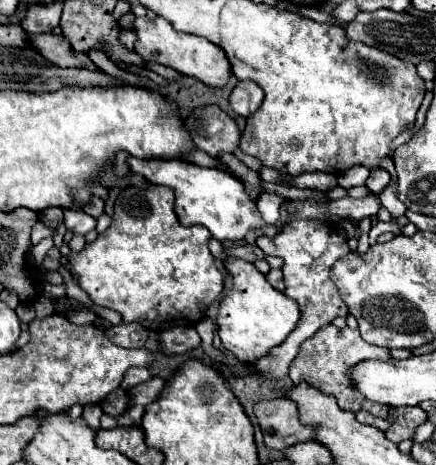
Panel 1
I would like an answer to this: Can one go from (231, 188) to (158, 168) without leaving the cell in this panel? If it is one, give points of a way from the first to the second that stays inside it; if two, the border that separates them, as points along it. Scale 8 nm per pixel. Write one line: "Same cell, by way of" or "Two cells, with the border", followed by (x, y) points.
Same cell, by way of (198, 191)

